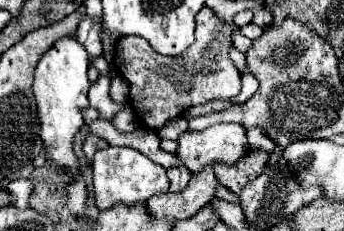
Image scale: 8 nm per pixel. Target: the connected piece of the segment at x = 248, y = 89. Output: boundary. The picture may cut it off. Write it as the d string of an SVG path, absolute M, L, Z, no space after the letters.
M245 71L245 73L243 73L241 83L243 83L241 93L233 99L233 103L245 103L247 99L251 99L251 95L257 91L257 85L259 85L259 81L255 79L255 75L253 75L253 73L249 73L249 71Z

